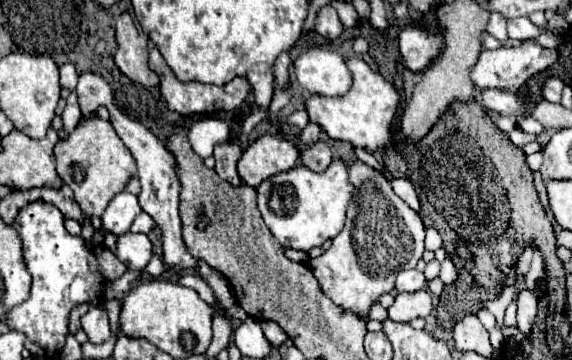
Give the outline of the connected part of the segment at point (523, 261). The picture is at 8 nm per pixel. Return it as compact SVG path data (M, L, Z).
M525 246L525 250L521 252L521 256L517 258L517 264L515 264L515 282L521 280L527 272L529 272L529 266L531 266L531 258L533 258L533 246Z

